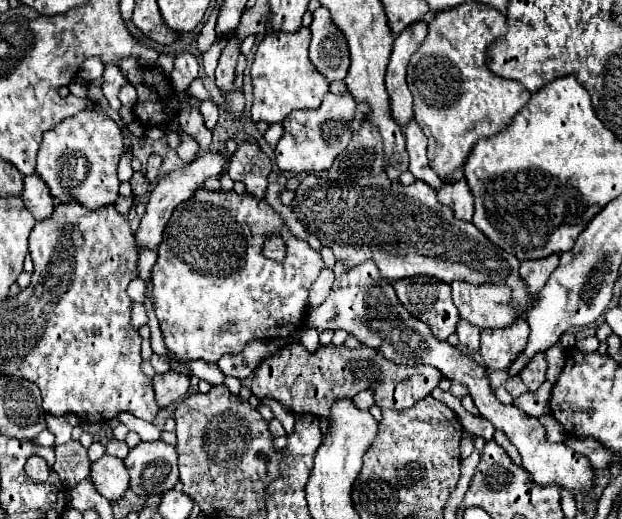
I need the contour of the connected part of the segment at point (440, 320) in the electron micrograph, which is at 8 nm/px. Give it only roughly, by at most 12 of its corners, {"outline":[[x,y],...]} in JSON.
{"outline":[[429,275],[391,283],[403,307],[445,341],[459,321],[451,287]]}

